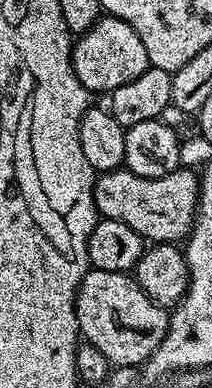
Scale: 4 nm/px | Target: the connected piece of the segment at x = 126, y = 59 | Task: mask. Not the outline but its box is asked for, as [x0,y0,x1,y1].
[72,16,150,92]

